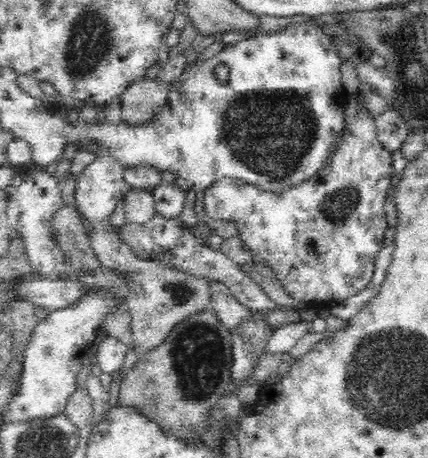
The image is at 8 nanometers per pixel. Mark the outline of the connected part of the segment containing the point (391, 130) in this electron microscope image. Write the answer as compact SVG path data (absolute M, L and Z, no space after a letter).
M386 110L375 118L378 140L390 151L402 149L412 130L395 110Z

